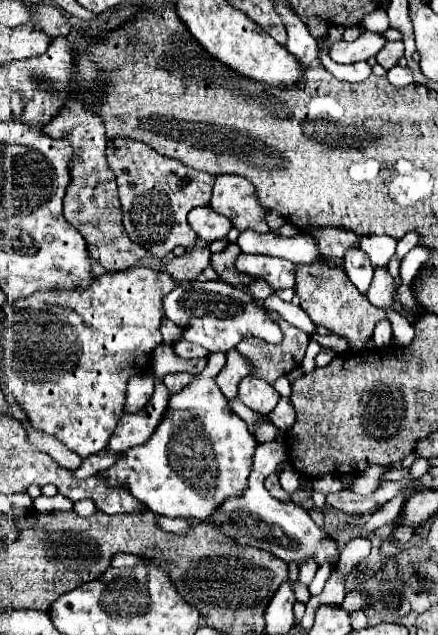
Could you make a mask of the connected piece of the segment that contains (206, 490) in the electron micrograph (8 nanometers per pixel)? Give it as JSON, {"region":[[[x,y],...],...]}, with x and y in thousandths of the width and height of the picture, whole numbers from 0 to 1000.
{"region":[[[479,556],[470,584],[452,591],[461,600],[388,625],[388,644],[342,694],[283,710],[260,735],[233,742],[256,764],[292,764],[297,776],[356,811],[466,820],[516,786],[548,783],[562,773],[589,698],[489,603],[511,572],[516,559]]]}

